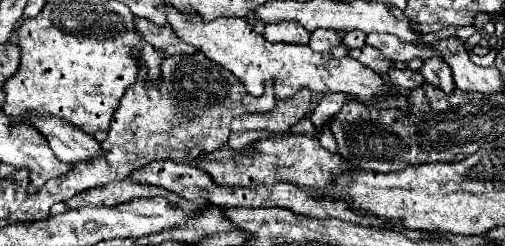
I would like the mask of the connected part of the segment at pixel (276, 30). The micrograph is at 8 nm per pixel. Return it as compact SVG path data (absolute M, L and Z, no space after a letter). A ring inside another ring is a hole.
M299 22L265 24L263 36L269 42L289 42L289 44L307 44L309 42L309 32Z

